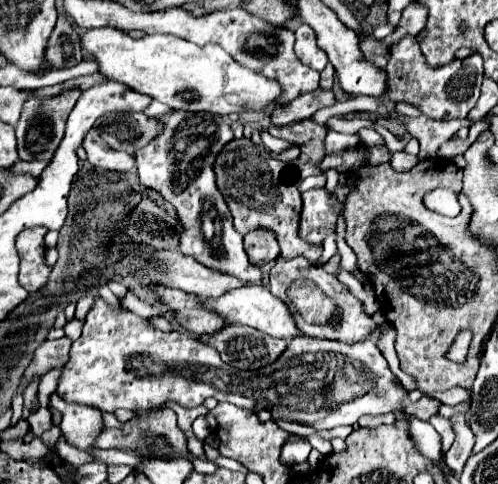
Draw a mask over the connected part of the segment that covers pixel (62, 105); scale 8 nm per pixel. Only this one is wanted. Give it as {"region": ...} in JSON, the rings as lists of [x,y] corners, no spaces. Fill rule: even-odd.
{"region":[[[66,91],[60,97],[54,99],[36,99],[32,97],[20,115],[20,121],[16,125],[16,137],[20,141],[18,155],[22,161],[48,161],[52,159],[56,147],[60,145],[64,137],[64,123],[68,113],[72,111],[76,99],[80,97],[80,91]]]}

